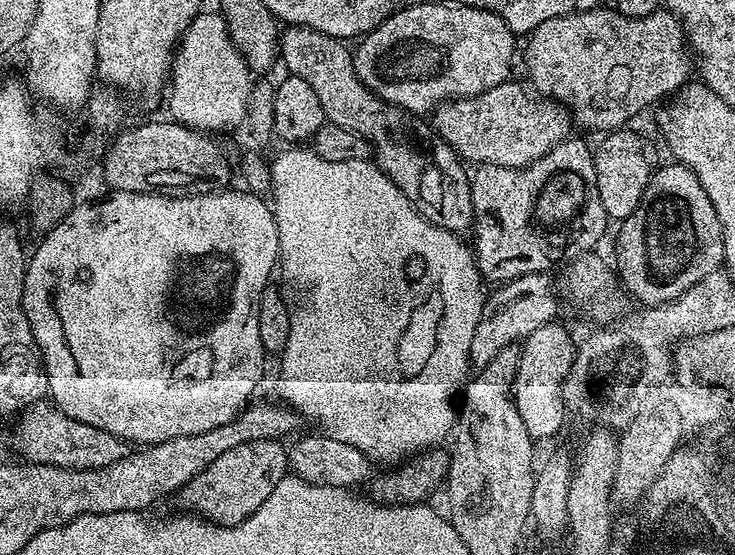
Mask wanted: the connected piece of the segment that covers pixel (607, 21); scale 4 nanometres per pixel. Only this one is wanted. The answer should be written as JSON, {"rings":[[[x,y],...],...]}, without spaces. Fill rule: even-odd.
{"rings":[[[601,6],[591,8],[589,12],[571,12],[565,16],[550,18],[530,33],[527,37],[528,45],[525,48],[523,45],[522,48],[524,68],[528,71],[527,83],[539,95],[564,105],[577,129],[589,128],[592,132],[600,132],[599,134],[631,125],[631,120],[639,112],[646,111],[651,104],[659,105],[665,98],[679,92],[689,83],[691,76],[688,75],[694,72],[694,60],[679,16],[675,16],[670,10],[657,10],[646,18],[635,20],[608,8]]]}

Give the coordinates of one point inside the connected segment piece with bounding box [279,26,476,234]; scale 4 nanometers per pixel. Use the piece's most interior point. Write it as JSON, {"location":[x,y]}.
{"location":[422,165]}

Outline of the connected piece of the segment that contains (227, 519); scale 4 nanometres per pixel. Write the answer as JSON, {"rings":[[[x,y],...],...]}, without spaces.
{"rings":[[[279,439],[242,442],[242,446],[210,462],[202,474],[190,478],[185,488],[180,489],[179,499],[184,499],[193,513],[224,528],[242,523],[266,502],[266,498],[270,498],[270,490],[274,490],[289,471],[288,448],[280,444],[283,443]]]}

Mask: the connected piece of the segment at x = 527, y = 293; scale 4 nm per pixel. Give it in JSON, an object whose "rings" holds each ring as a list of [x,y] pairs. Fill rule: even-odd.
{"rings":[[[535,272],[519,276],[499,285],[500,292],[489,295],[484,301],[481,320],[470,346],[471,363],[477,369],[484,368],[504,348],[519,345],[538,326],[546,326],[557,319],[556,296],[552,293],[552,284],[547,275]]]}

